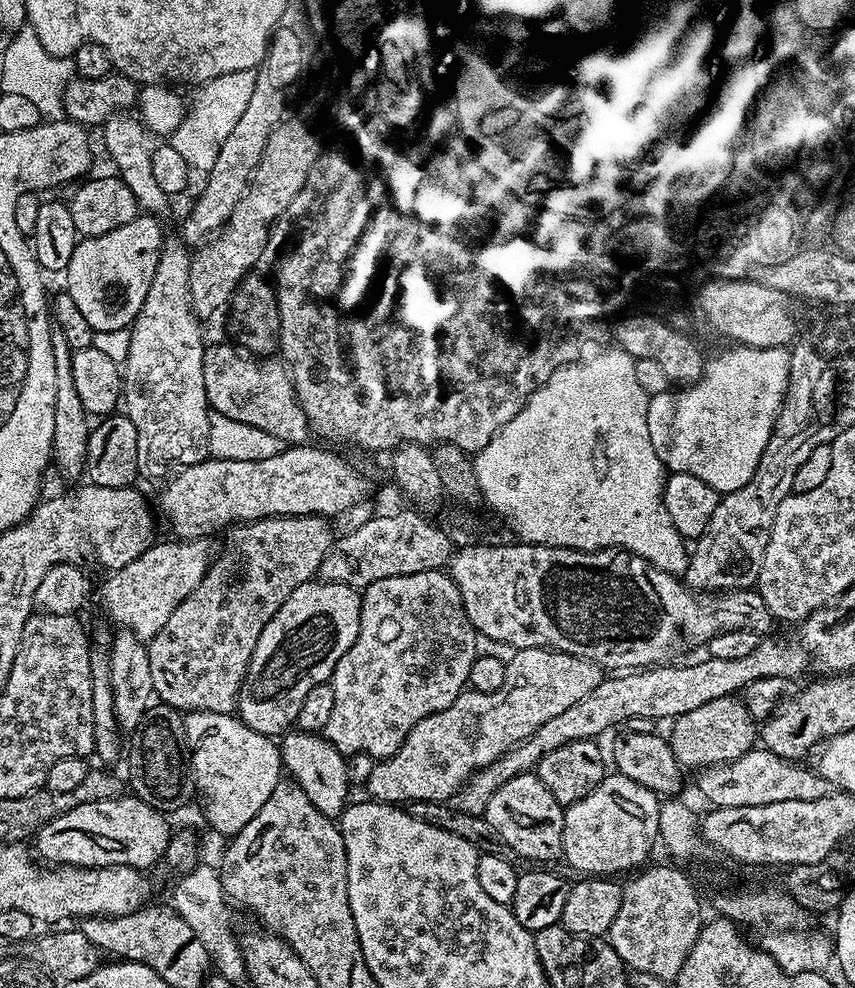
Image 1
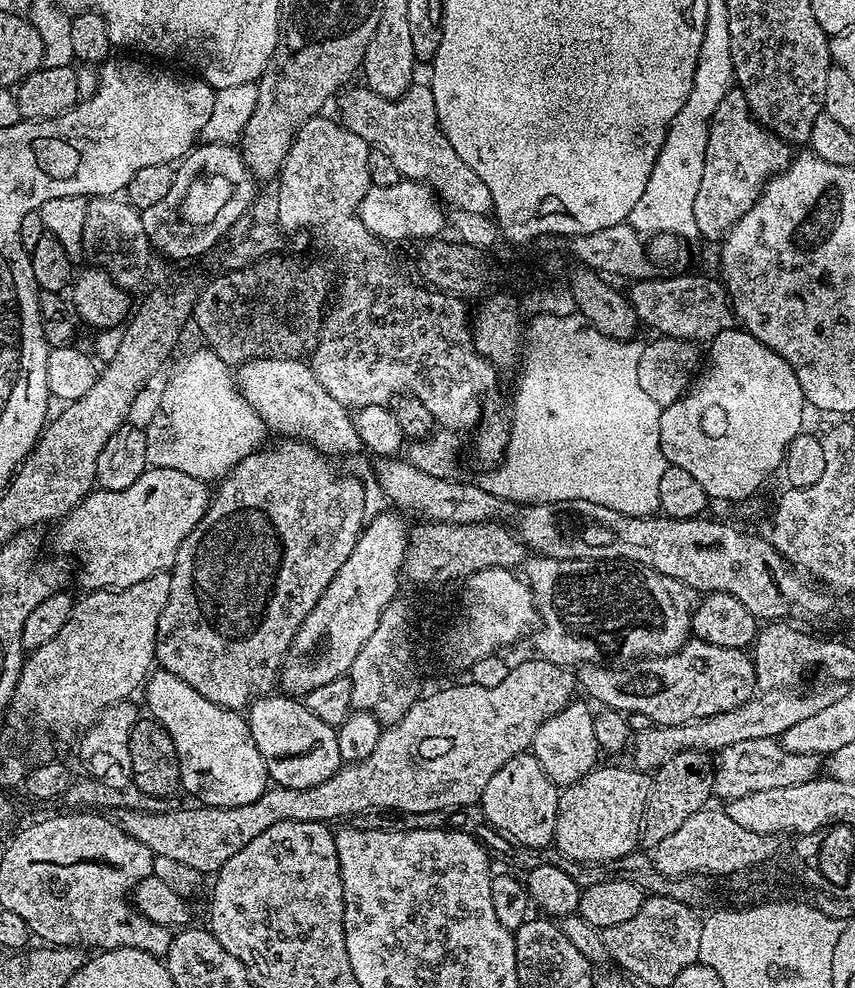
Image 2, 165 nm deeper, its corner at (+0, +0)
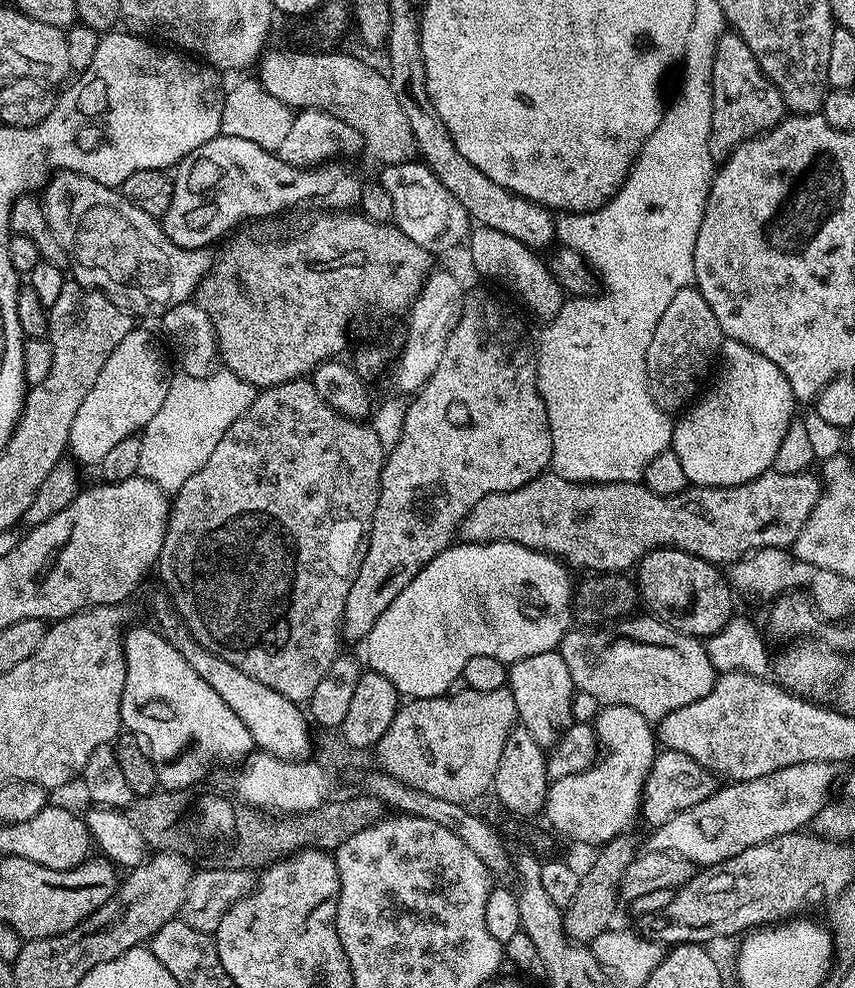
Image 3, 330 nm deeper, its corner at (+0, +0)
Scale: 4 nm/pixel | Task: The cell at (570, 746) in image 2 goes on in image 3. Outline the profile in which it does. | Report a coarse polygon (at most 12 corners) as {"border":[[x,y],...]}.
{"border":[[559,650],[508,669],[519,727],[551,749],[572,718]]}

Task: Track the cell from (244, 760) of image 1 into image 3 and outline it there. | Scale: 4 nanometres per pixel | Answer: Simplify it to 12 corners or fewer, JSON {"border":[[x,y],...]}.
{"border":[[155,627],[127,629],[121,725],[164,790],[253,751]]}

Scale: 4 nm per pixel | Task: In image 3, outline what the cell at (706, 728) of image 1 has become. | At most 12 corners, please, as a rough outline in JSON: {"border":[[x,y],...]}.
{"border":[[613,837],[580,872],[564,932],[591,945],[613,927],[622,874],[638,855]]}

